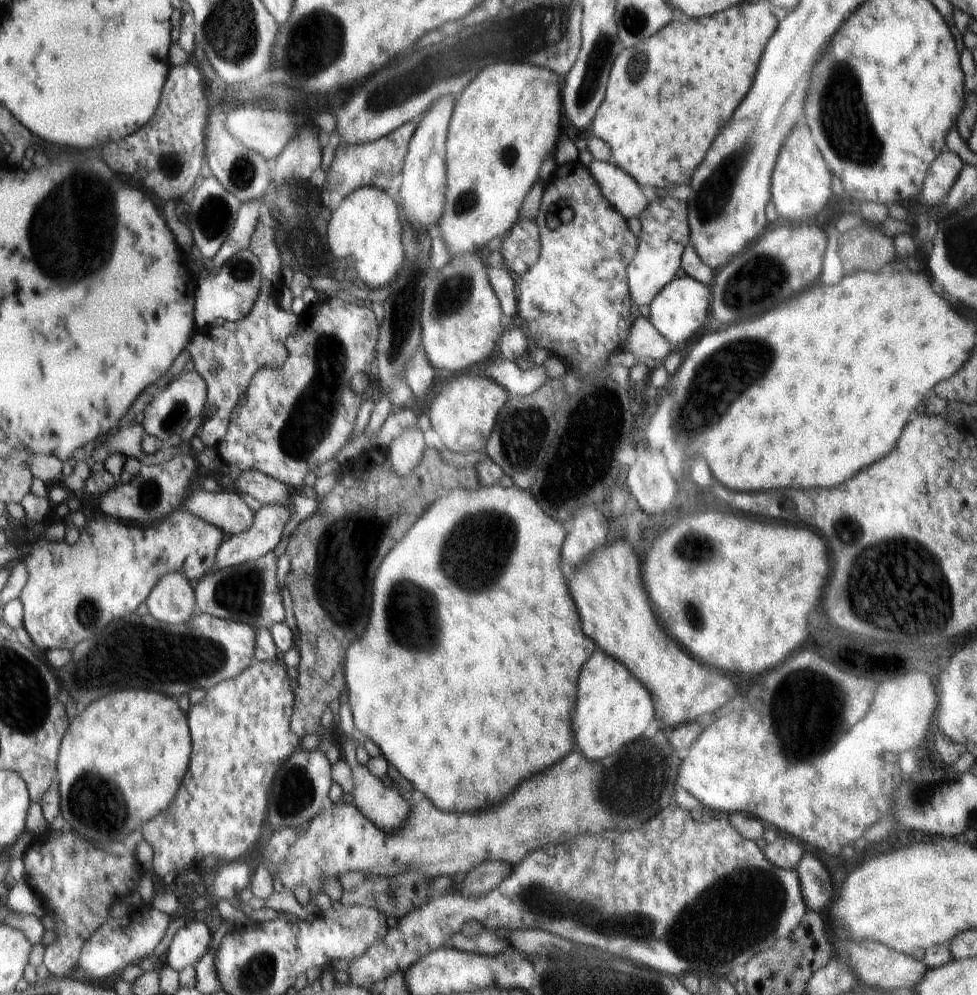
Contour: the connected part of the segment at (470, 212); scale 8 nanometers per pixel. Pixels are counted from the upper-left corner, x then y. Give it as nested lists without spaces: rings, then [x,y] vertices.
[[[500,61],[491,65],[486,65],[480,72],[477,72],[474,80],[471,80],[456,99],[456,108],[454,106],[452,120],[449,122],[449,135],[446,139],[446,164],[447,164],[447,201],[443,210],[442,218],[439,220],[438,230],[435,232],[443,236],[443,243],[447,244],[449,251],[453,256],[467,255],[470,253],[479,253],[484,244],[487,244],[492,238],[504,238],[508,234],[512,225],[520,216],[520,207],[524,202],[524,196],[532,188],[533,184],[540,180],[539,172],[543,162],[550,154],[555,154],[558,142],[563,136],[562,125],[562,103],[560,87],[558,81],[554,80],[553,72],[548,68],[542,68],[525,62]]]

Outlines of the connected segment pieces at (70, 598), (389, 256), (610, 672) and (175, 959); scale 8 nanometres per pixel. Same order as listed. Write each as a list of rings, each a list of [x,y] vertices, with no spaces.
[[[179,509],[149,526],[111,522],[110,518],[106,517],[89,519],[81,530],[80,539],[74,545],[68,545],[65,541],[50,543],[44,538],[31,542],[24,562],[28,580],[19,594],[23,604],[23,627],[38,651],[71,651],[78,643],[108,627],[116,618],[134,612],[149,598],[148,594],[151,594],[154,585],[165,574],[178,571],[189,581],[200,580],[208,573],[206,570],[210,572],[214,569],[215,550],[223,536],[224,532],[217,526]]]
[[[362,187],[344,198],[331,214],[327,237],[332,254],[352,262],[366,286],[377,289],[390,284],[404,262],[402,212],[386,190]]]
[[[596,649],[580,670],[578,706],[572,718],[581,753],[597,762],[605,759],[640,738],[656,719],[654,701],[647,688],[619,660]]]
[[[190,922],[180,928],[173,937],[167,951],[167,964],[177,971],[194,967],[207,951],[211,940],[210,931],[204,923]]]

